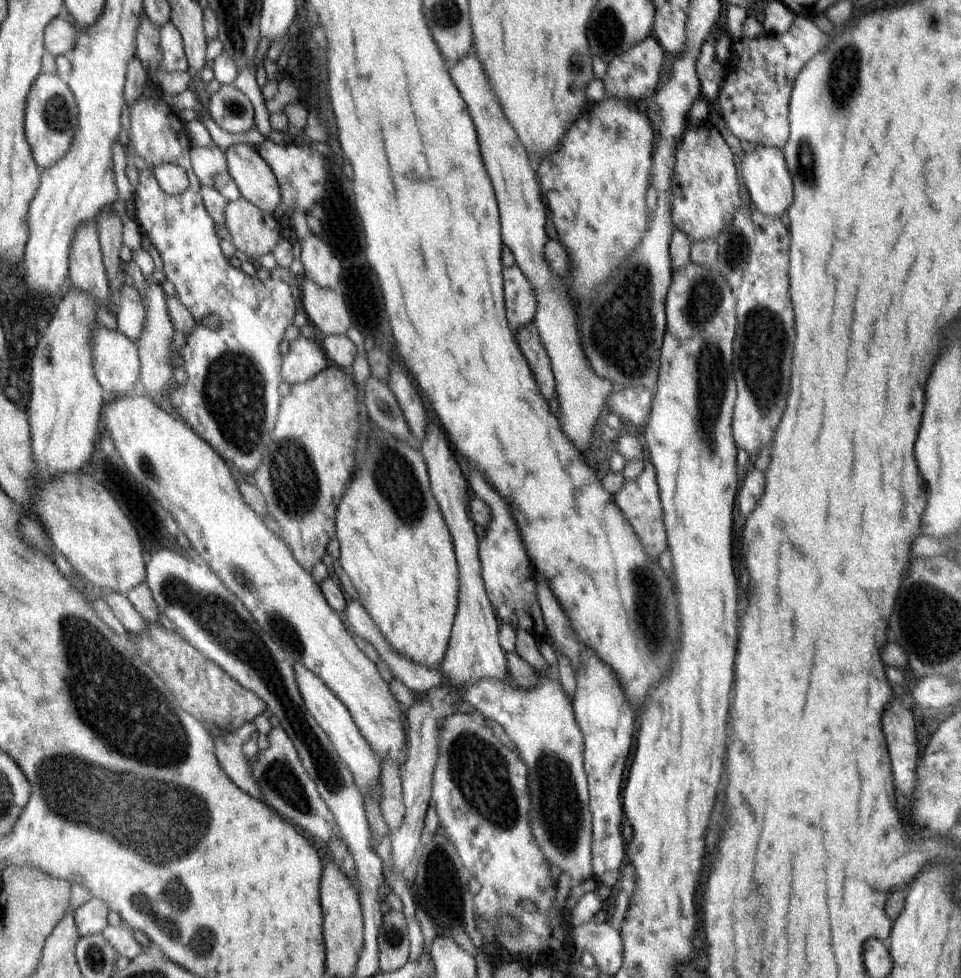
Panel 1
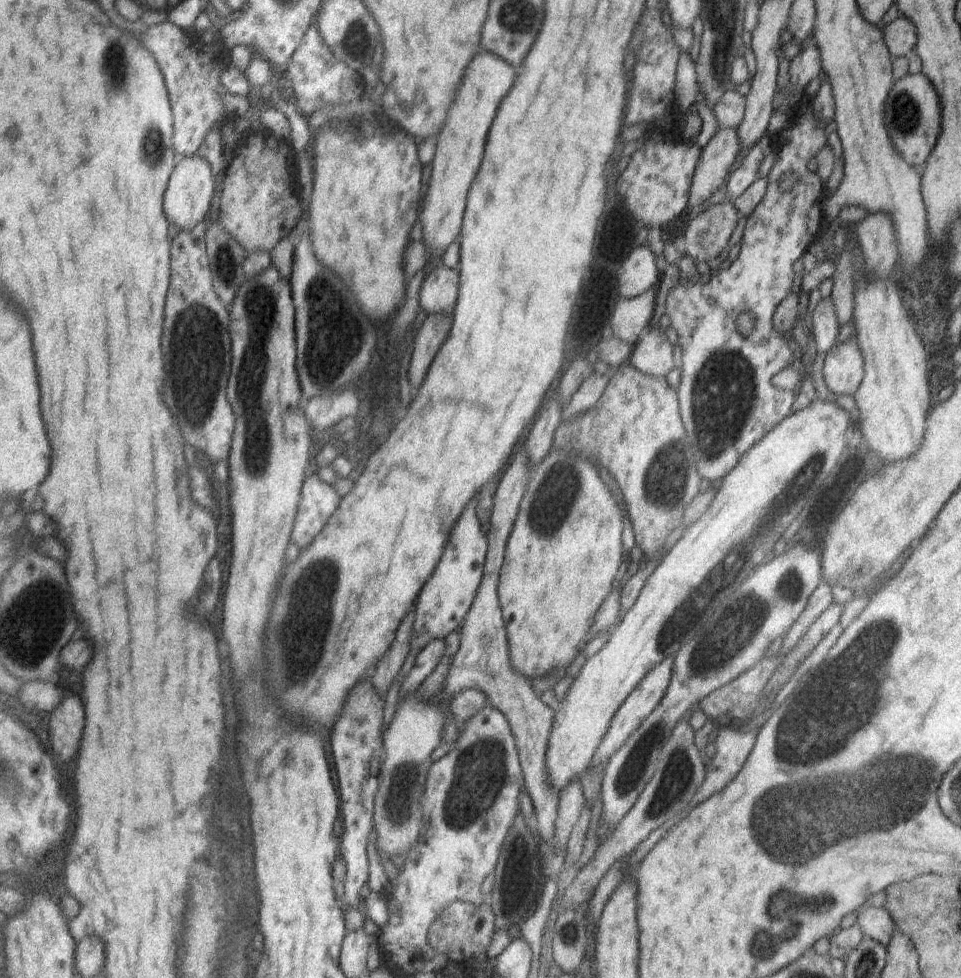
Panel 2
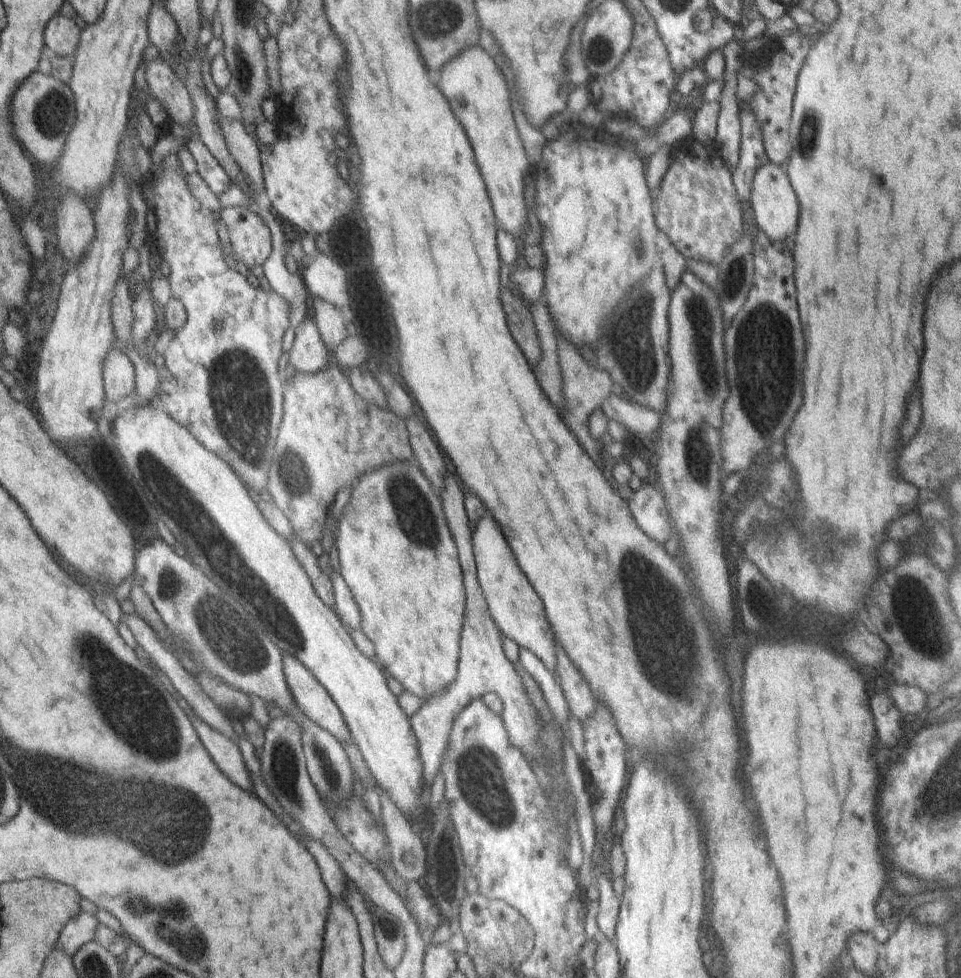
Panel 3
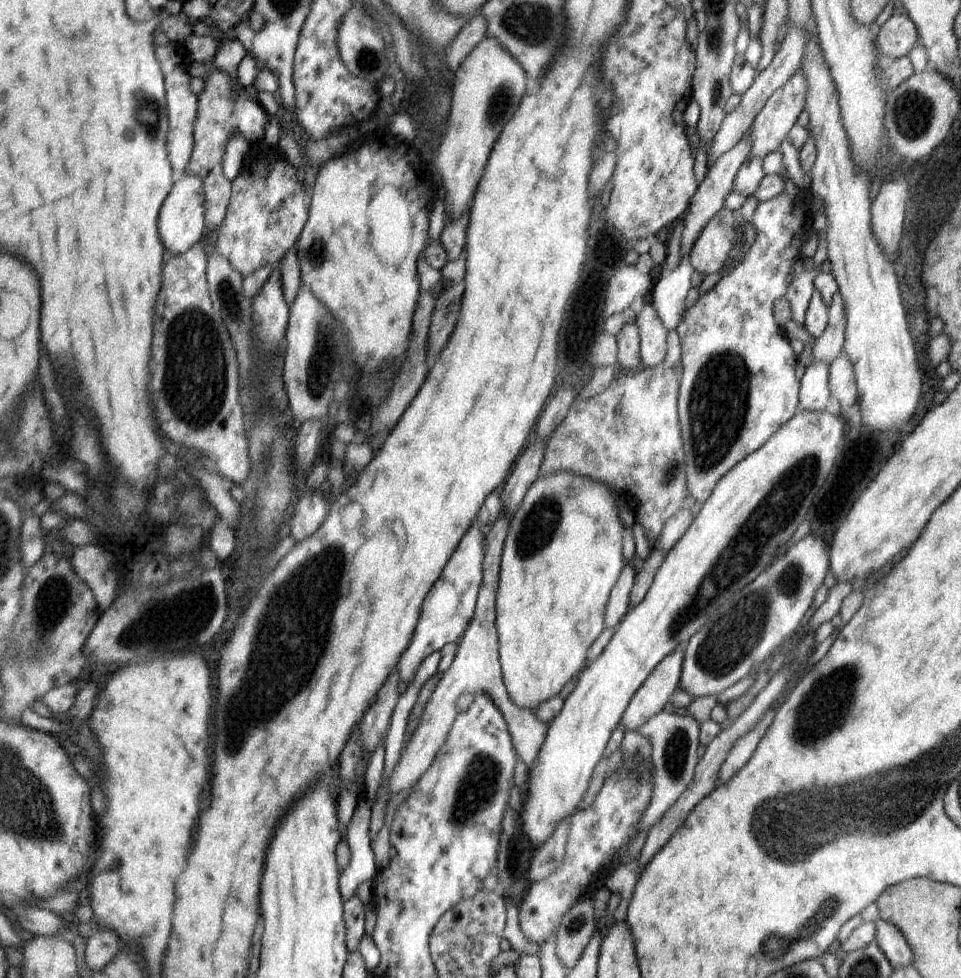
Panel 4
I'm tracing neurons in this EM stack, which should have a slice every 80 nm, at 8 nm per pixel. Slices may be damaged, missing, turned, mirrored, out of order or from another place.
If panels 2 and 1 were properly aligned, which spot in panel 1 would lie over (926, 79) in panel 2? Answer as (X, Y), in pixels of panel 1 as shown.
(34, 79)

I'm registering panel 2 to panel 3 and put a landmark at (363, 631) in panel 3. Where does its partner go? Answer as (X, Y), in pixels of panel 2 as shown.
(597, 631)

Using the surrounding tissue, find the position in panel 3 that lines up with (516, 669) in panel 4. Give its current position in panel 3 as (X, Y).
(444, 669)

